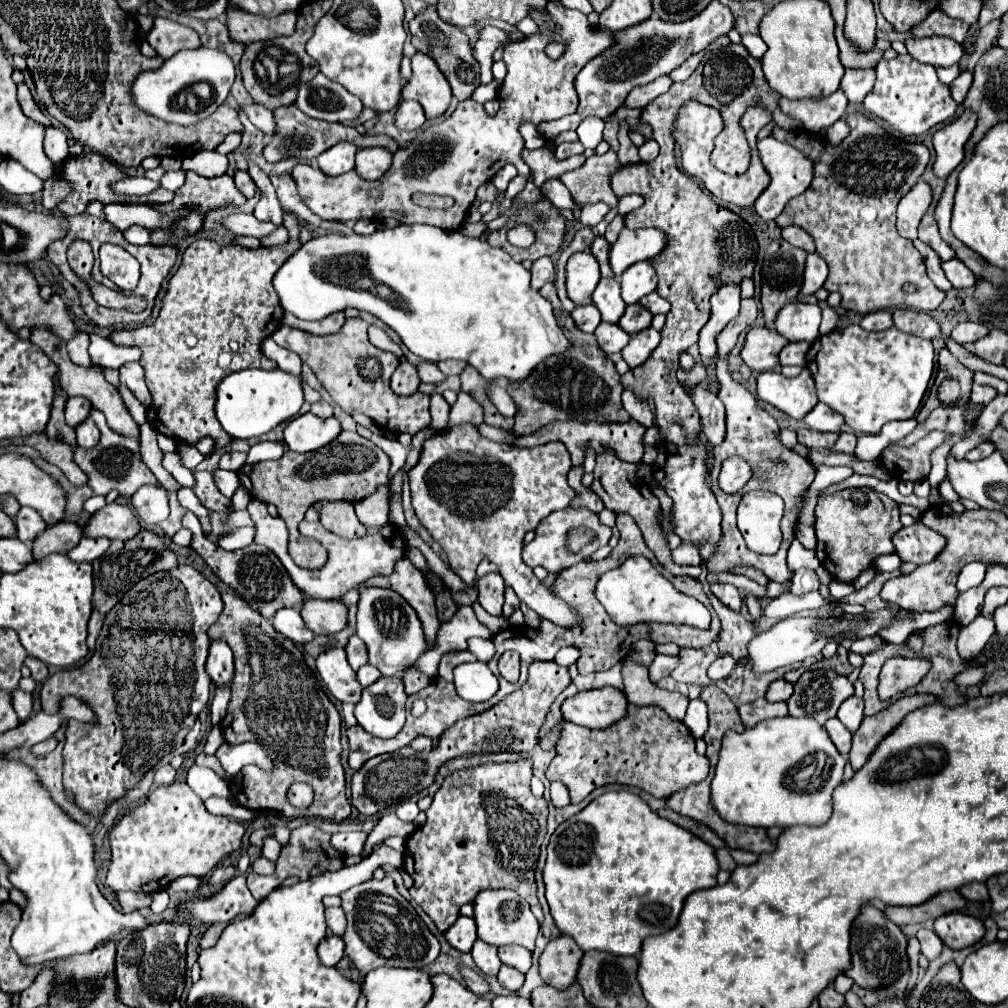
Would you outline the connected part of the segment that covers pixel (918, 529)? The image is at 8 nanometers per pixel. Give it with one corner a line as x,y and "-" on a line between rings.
918,520
916,524
902,528
898,534
894,534
894,546
896,546
896,554
902,558
902,562
926,564
942,552
942,548
946,546
946,538
942,534
926,528

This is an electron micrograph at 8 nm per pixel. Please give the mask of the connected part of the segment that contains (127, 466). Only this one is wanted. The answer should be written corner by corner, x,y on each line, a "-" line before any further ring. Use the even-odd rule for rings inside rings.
92,410
90,414
94,416
94,420
96,420
96,424
98,424
98,428
102,432
102,438
100,438
100,442
94,448
90,448
90,450
76,448
76,452
74,452
76,464
86,472
88,482
82,488
74,488
70,482
62,482
62,486
66,486
66,490
68,490
68,516
78,516
82,512
82,504
90,496
96,496
96,494
106,496
112,488
120,490
122,496
132,496
140,486
158,482
154,478
154,474
150,472
150,468
146,468
146,464
140,460
138,442
126,442
124,436
118,436
118,432
114,432
106,424
106,418
102,416
102,412

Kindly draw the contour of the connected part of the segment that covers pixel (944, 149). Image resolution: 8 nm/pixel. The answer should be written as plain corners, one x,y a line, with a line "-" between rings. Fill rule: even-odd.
964,110
960,118
944,126
934,134
934,150
936,150
936,162
934,172
938,176
948,176
964,158
964,142
968,142
974,126
976,126
974,112

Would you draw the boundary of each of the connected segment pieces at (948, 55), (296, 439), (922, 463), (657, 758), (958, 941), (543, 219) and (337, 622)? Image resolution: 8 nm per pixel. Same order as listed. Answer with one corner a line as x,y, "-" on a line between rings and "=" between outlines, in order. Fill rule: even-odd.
934,36
934,38
908,38
906,40
908,54
924,64
932,66
952,66
958,64
964,56
960,44
954,44
950,38
=
308,412
288,422
284,428
284,442
292,452
304,454
330,444
340,432
342,426
334,416
322,420
=
930,432
916,444
904,446
888,446
882,452
882,466
896,478
896,480
910,480
918,482
924,480
930,472
930,454
936,446
940,446
948,438
946,432
=
628,704
628,716
610,728
584,730
586,728
582,726
566,724
552,768
546,772
550,782
560,780
568,786
574,804
582,802
594,788
604,784
628,784
642,788
656,798
670,798
674,792
698,784
708,776
708,758
696,754
690,730
682,722
672,720
658,706
=
950,912
934,922
934,932
940,936
944,946
952,950
968,948
982,940
984,936
984,924
976,916
960,914
960,912
=
544,198
536,204
526,204
518,208
518,212
512,214
510,220
500,230
488,234
488,242
508,252
516,262
522,262
522,260
534,262
542,256
556,254
564,242
564,236
566,236
564,216
560,216
560,212
550,204
550,200
-
518,222
528,224
536,230
536,242
530,248
516,248
506,238
506,232
=
304,600
302,618
316,636
330,636
348,624
348,608
340,600

